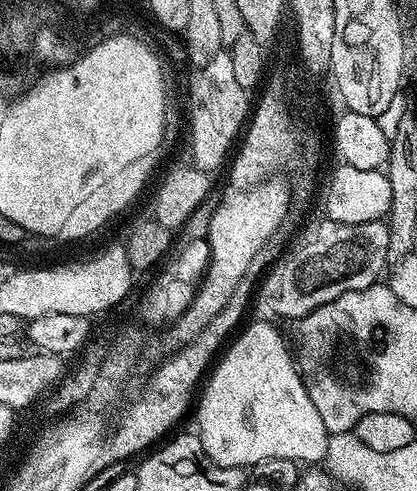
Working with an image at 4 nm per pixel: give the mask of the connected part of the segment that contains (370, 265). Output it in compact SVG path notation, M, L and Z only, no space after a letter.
M372 220L364 224L340 224L323 221L317 227L305 226L290 246L268 267L258 293L280 319L295 321L314 309L342 297L347 291L373 286L388 258L388 224Z

